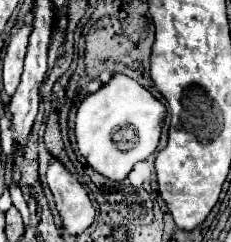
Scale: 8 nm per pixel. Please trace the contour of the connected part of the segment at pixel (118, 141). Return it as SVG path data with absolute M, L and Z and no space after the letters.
M115 74L97 92L87 94L77 108L75 138L81 156L109 180L123 180L135 162L155 152L165 120L165 106L139 82L125 74Z

